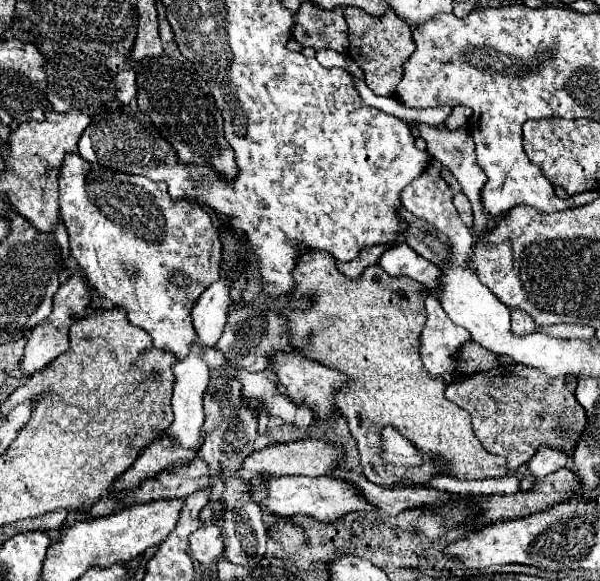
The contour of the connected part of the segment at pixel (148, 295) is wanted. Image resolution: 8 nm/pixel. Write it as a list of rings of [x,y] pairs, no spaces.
[[[69,153],[59,169],[59,213],[69,231],[71,255],[87,273],[91,287],[103,293],[113,305],[125,307],[129,321],[145,329],[159,349],[183,359],[197,339],[191,309],[203,289],[221,277],[219,231],[211,215],[197,203],[173,201],[165,183],[155,183],[141,175],[105,171],[97,163],[83,161],[77,153]]]

